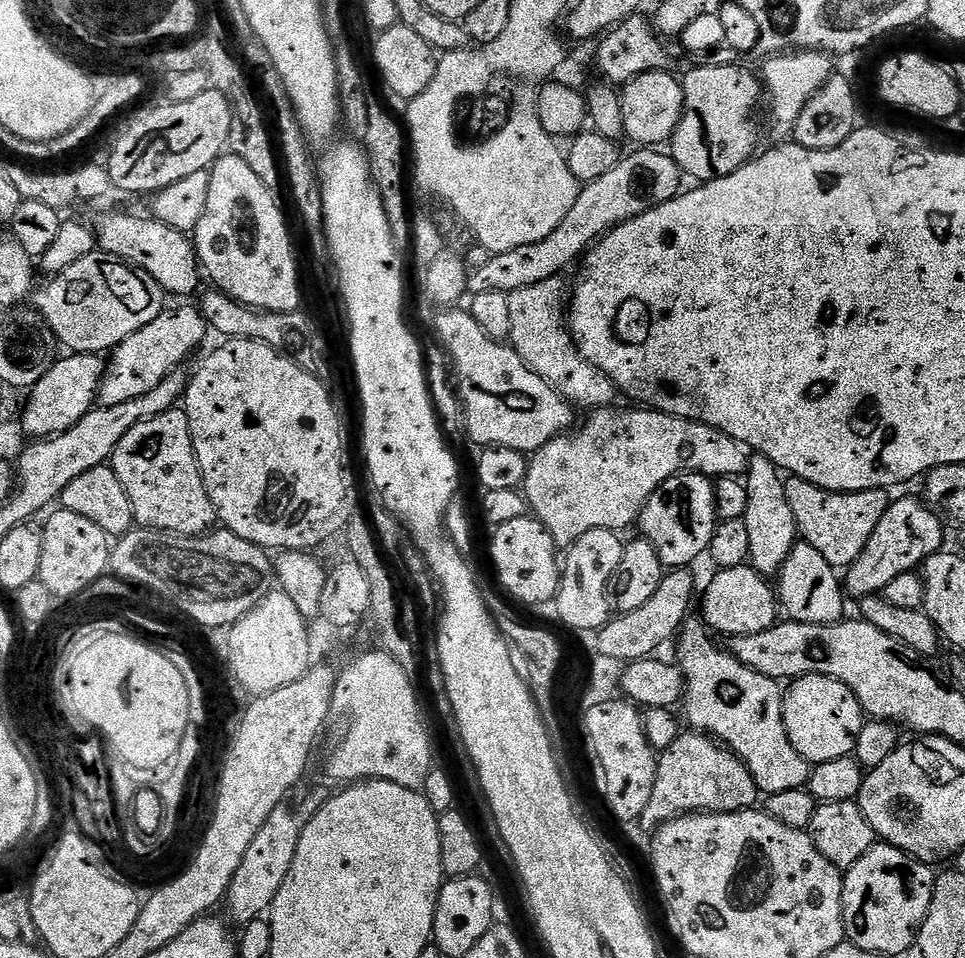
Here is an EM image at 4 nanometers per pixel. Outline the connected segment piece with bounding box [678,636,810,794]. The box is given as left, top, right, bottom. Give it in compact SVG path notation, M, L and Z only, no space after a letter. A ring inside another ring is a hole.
M704 636L686 637L684 645L680 648L680 656L678 667L684 674L682 709L684 708L689 722L692 723L689 725L697 732L715 738L729 752L735 754L748 767L761 793L778 794L782 790L805 787L810 775L810 765L802 758L802 754L798 754L798 750L794 750L786 734L781 685L766 674L758 674L758 670L738 662L738 658L734 658L731 652L727 650L719 652Z

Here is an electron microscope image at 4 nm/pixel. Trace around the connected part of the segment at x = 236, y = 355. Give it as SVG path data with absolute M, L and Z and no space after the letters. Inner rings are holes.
M228 340L224 342L224 345L221 346L217 352L212 352L204 360L204 365L197 370L196 373L191 373L190 379L188 381L187 389L182 397L182 411L188 415L188 421L190 422L190 434L192 435L192 445L196 451L196 461L200 467L200 473L204 479L204 485L206 490L210 494L210 502L214 502L216 507L216 515L218 517L219 523L223 525L227 531L233 532L238 538L242 538L246 542L251 544L257 544L259 548L265 550L283 550L285 552L298 551L298 552L307 552L309 550L316 550L316 547L319 544L324 544L327 542L331 536L336 536L347 529L348 523L352 516L357 515L358 508L356 508L356 472L352 469L352 456L348 453L348 444L344 441L344 428L340 425L340 416L336 413L336 408L332 405L332 400L328 397L328 392L326 389L325 381L314 378L311 372L302 370L295 364L291 358L283 356L280 352L277 352L275 348L272 348L268 344L263 344L261 340Z

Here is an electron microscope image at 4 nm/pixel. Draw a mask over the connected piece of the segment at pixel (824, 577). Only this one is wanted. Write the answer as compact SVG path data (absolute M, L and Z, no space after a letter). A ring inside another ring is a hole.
M797 542L790 550L786 562L780 567L778 573L778 600L788 611L788 620L797 620L807 624L837 624L845 619L844 600L846 592L842 587L842 580L838 577L837 569L833 568L814 546Z

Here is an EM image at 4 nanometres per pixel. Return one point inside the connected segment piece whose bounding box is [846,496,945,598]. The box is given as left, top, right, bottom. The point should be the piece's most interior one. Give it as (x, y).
(909, 532)

